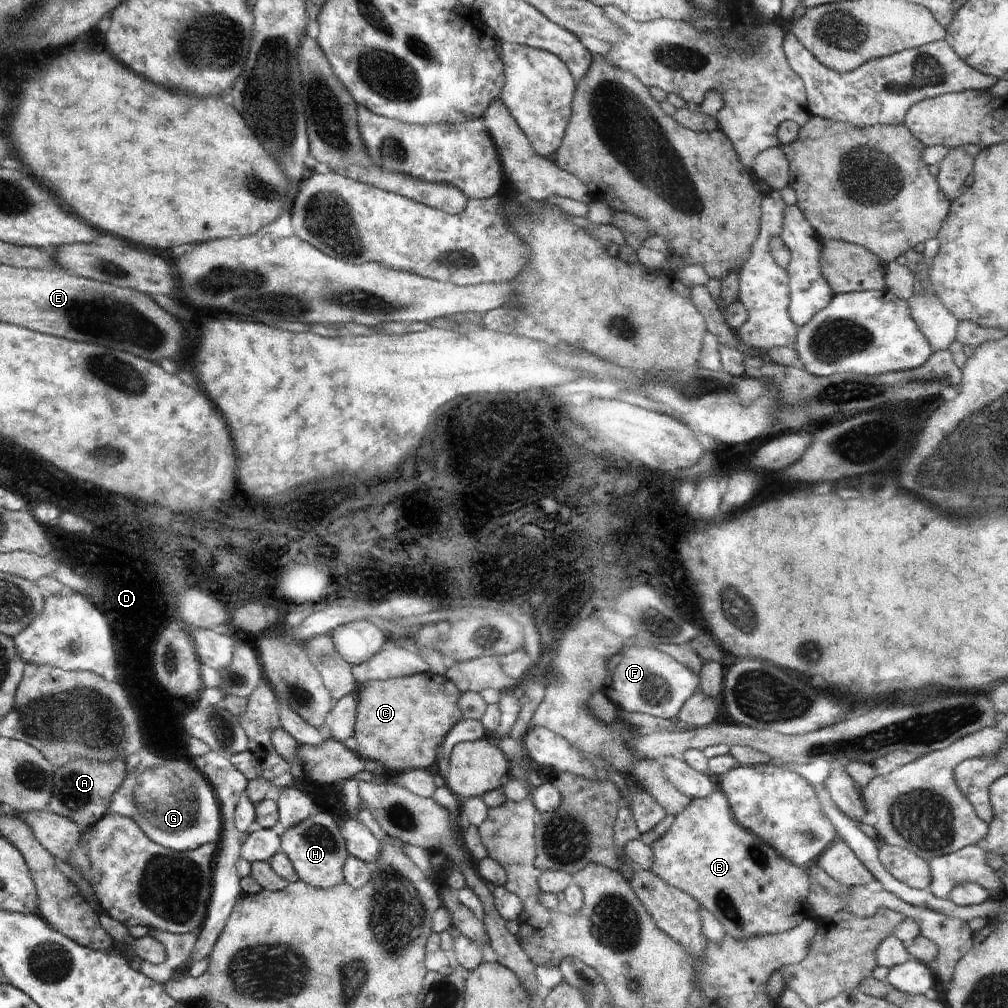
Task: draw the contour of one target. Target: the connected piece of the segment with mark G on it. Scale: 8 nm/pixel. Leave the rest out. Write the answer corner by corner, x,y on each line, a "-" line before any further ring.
148,750
139,752
138,767
128,774
120,790
113,795
108,811
132,817
148,829
154,841
173,851
191,851
199,846
218,844
222,818
217,795
196,772
192,761
162,760

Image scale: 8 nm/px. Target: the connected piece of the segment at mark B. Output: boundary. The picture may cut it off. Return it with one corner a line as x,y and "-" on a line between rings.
719,788
709,797
692,799
681,813
675,815
674,822
653,842
651,849
652,866
643,868
695,898
700,906
708,909
721,922
726,935
732,938
745,939
754,935
783,933
804,919
813,917
806,901
811,884
806,870
792,864
759,836
740,826
733,817
725,794

